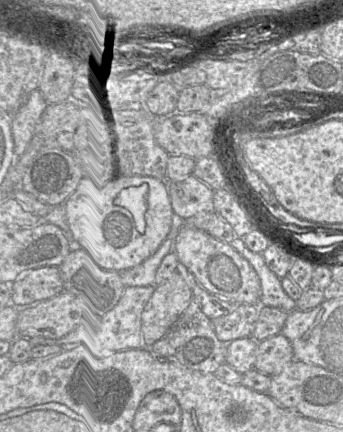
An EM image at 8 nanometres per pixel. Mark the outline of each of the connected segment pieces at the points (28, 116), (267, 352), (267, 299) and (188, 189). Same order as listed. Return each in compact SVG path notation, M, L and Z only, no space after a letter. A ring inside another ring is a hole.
M37 89L30 93L26 103L13 114L12 136L16 157L19 157L28 147L47 106L47 100Z
M279 333L258 343L253 368L271 377L288 366L292 360L292 345Z
M234 238L230 245L240 253L256 271L261 285L261 306L271 306L278 308L286 313L294 311L296 301L290 298L281 286L281 279L275 275L266 265L262 253L252 255L241 243L242 238Z
M194 175L168 183L171 206L177 221L184 221L200 213L215 211L212 190Z

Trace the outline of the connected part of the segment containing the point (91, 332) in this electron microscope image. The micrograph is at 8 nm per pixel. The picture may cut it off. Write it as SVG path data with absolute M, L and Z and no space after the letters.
M128 286L125 287L123 295L116 306L101 317L100 328L95 328L83 322L68 335L61 339L32 337L27 338L32 346L57 345L60 347L68 344L83 344L91 354L96 358L104 358L113 353L138 348L147 348L144 346L144 340L141 331L142 311L151 298L155 286Z

